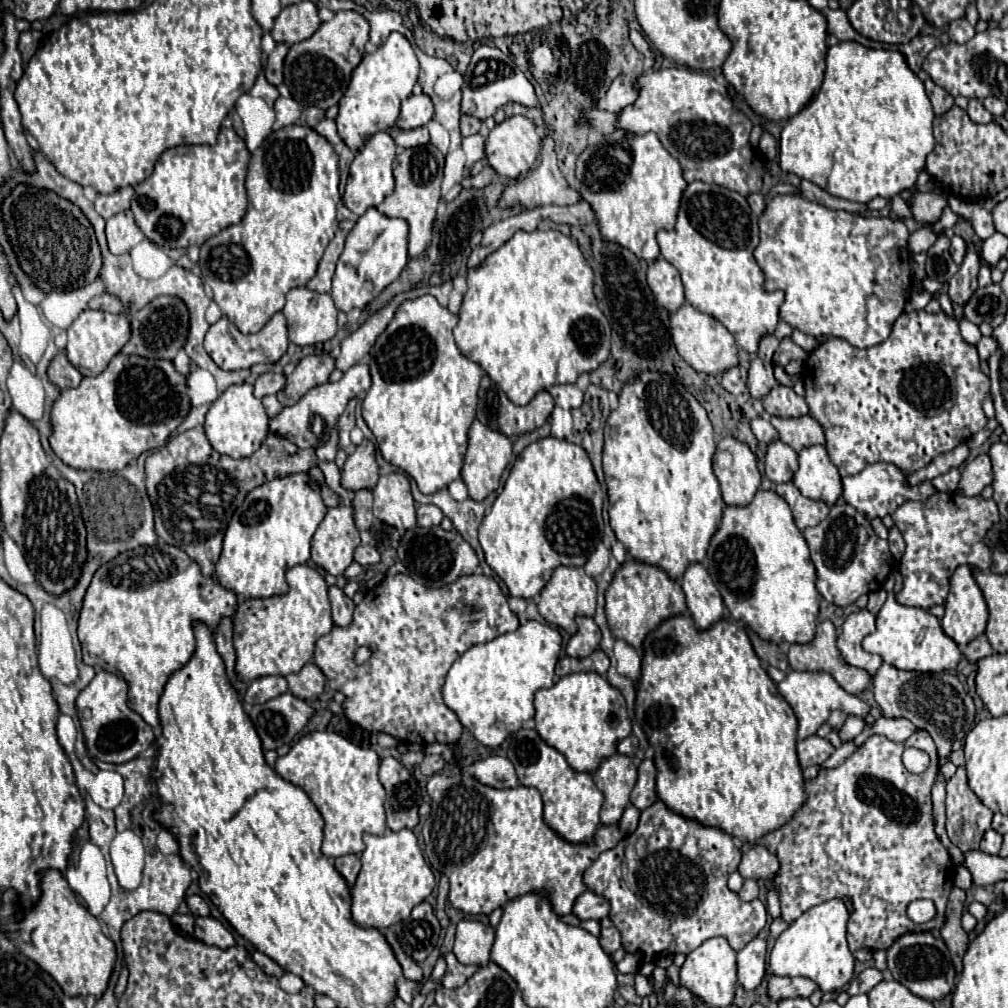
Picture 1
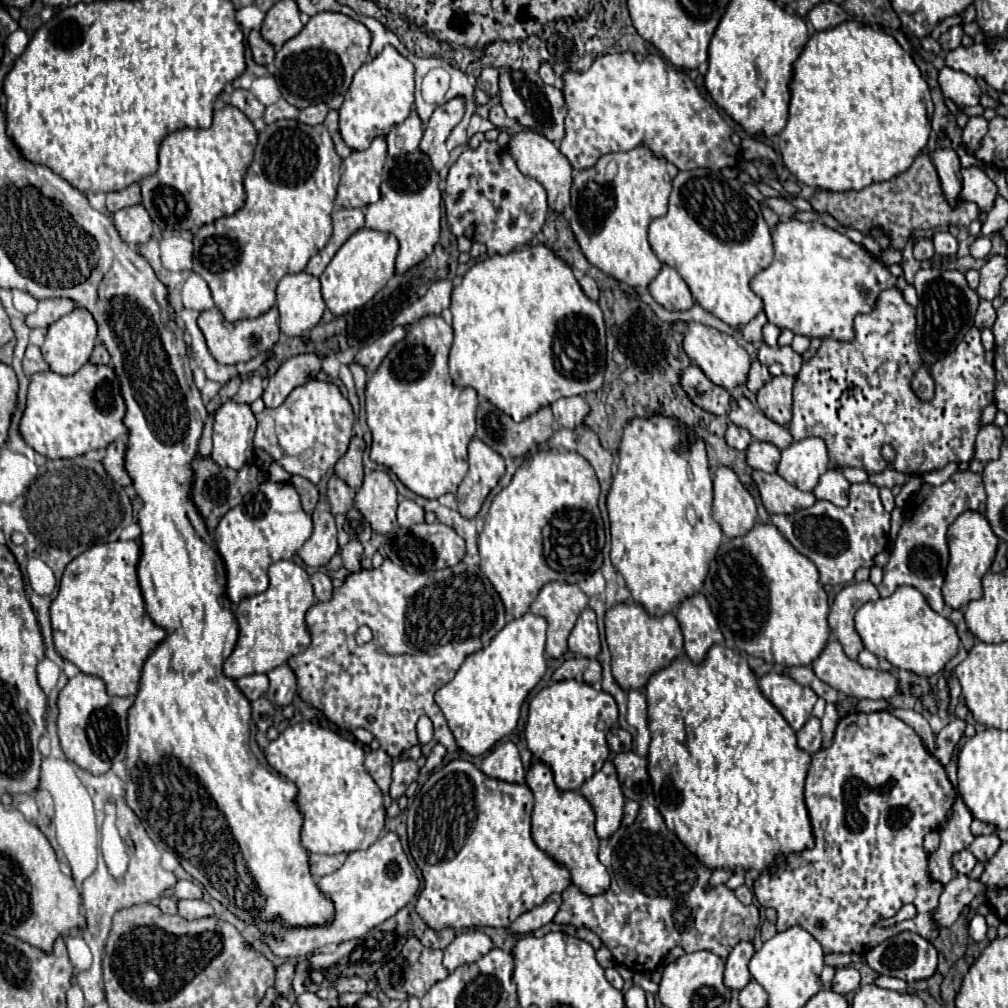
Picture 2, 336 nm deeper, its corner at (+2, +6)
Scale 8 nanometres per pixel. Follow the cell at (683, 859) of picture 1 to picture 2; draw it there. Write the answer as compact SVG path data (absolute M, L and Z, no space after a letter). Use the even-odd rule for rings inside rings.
M647 796L641 802L641 810L631 826L621 826L613 836L601 840L599 860L607 868L611 876L611 886L603 894L587 896L575 884L571 884L563 892L563 906L559 908L553 922L557 924L573 924L573 926L587 926L595 930L595 934L603 940L613 954L613 958L627 966L633 972L653 972L659 966L659 960L667 956L667 952L675 946L681 946L685 952L695 950L711 950L719 958L727 958L729 952L741 940L753 940L757 926L759 926L759 910L755 904L741 904L735 898L735 892L727 886L707 886L713 870L697 860L681 840L671 832L659 810L655 808L653 796Z

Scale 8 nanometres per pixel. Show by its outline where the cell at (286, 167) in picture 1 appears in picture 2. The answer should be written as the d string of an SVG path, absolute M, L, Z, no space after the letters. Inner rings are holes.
M277 120L269 124L255 146L255 158L245 176L245 206L233 216L225 216L199 228L193 236L193 272L197 272L211 288L215 306L229 322L257 318L275 304L277 282L285 274L303 272L311 256L315 256L331 236L331 206L337 194L337 152L329 132L317 124L307 126L299 120Z

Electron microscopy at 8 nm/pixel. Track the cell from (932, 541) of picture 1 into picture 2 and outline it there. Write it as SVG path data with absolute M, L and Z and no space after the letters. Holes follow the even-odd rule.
M963 470L955 472L947 482L941 486L929 486L923 484L921 490L907 502L903 510L903 524L899 530L899 536L895 540L895 546L891 550L889 564L883 568L883 582L877 586L879 596L887 598L895 592L895 588L907 584L917 588L929 602L929 606L935 612L943 612L943 596L941 586L945 580L945 568L949 562L949 550L947 550L947 528L955 518L967 510L985 514L985 488L981 482L981 476ZM935 556L937 556L937 568L935 568Z

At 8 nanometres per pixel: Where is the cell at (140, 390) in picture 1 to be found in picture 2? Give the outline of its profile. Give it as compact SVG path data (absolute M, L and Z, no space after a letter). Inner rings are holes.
M87 362L81 370L77 370L71 376L61 376L49 370L49 372L31 376L31 384L27 392L27 408L21 418L21 434L25 442L45 458L51 458L51 460L75 458L91 450L105 450L111 442L115 442L115 438L127 436L127 426L123 422L125 412L127 412L127 406L121 396L121 382L111 366Z

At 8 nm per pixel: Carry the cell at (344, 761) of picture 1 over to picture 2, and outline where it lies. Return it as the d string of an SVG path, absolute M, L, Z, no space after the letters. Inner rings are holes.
M315 722L289 726L265 748L273 770L293 780L299 788L297 804L303 812L301 842L307 852L339 854L369 848L385 828L385 806L381 790L363 766L361 744L321 728Z

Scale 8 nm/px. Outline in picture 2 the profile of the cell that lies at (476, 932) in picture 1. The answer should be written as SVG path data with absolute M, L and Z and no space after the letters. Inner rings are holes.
M465 930L445 948L443 966L453 972L461 964L473 964L493 948L491 938L479 930Z

